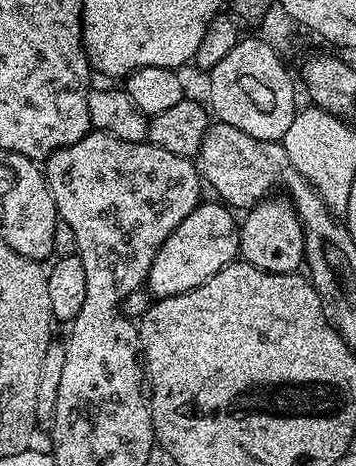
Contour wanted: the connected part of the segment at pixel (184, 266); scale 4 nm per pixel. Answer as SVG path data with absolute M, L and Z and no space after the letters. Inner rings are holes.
M201 202L193 212L186 214L170 238L162 242L150 266L146 281L148 292L156 298L189 292L202 286L227 264L233 263L240 251L240 230L237 217L231 215L235 216L220 202Z

